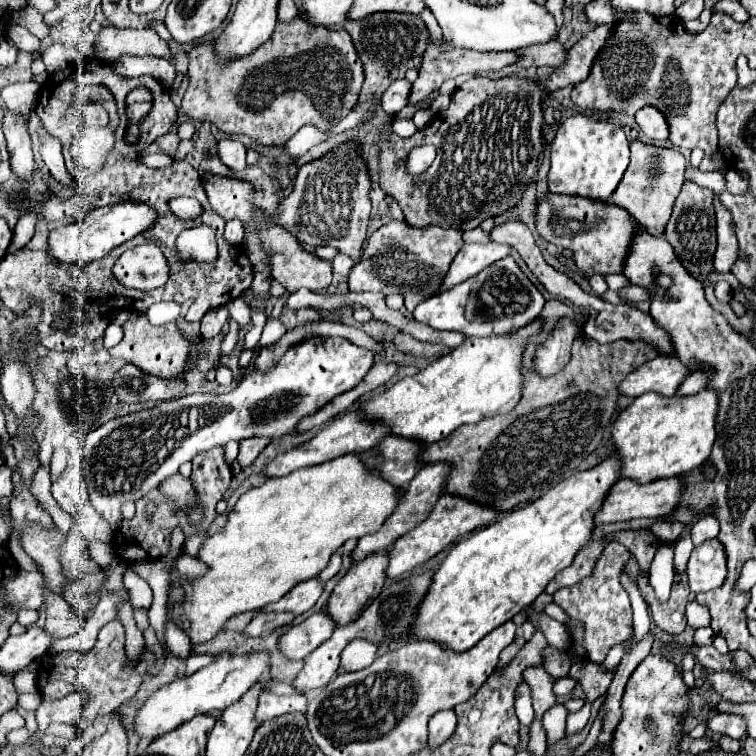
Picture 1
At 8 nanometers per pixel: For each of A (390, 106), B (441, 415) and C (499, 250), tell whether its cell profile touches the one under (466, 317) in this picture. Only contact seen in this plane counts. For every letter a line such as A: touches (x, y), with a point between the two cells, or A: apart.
A: apart
B: touches (502, 332)
C: touches (476, 274)

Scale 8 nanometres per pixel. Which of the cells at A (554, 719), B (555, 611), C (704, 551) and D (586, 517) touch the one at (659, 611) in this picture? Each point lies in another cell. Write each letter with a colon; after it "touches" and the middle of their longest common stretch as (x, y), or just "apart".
A: apart
B: apart
C: touches (687, 582)
D: apart

